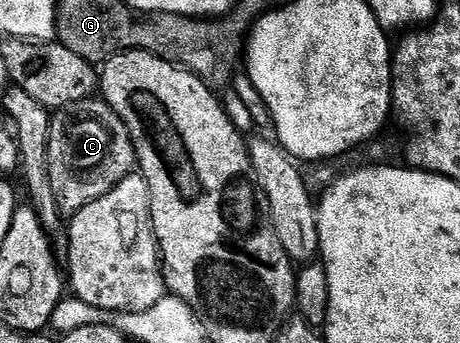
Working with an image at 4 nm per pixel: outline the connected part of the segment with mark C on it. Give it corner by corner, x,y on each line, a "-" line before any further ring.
97,97
86,98
83,102
77,102
71,106
65,106
63,110
57,111
50,120
50,135
48,136
48,172
52,176
52,192
56,196
56,204
61,208
63,215
73,216
78,210
83,210
88,204
92,204
96,200
100,200
100,196
104,196
108,192
112,192
112,188
117,186
127,178
129,174
135,173
138,157
134,151
132,144
132,136
128,132
128,128
124,128
124,120
120,120
120,116
116,116
114,109

